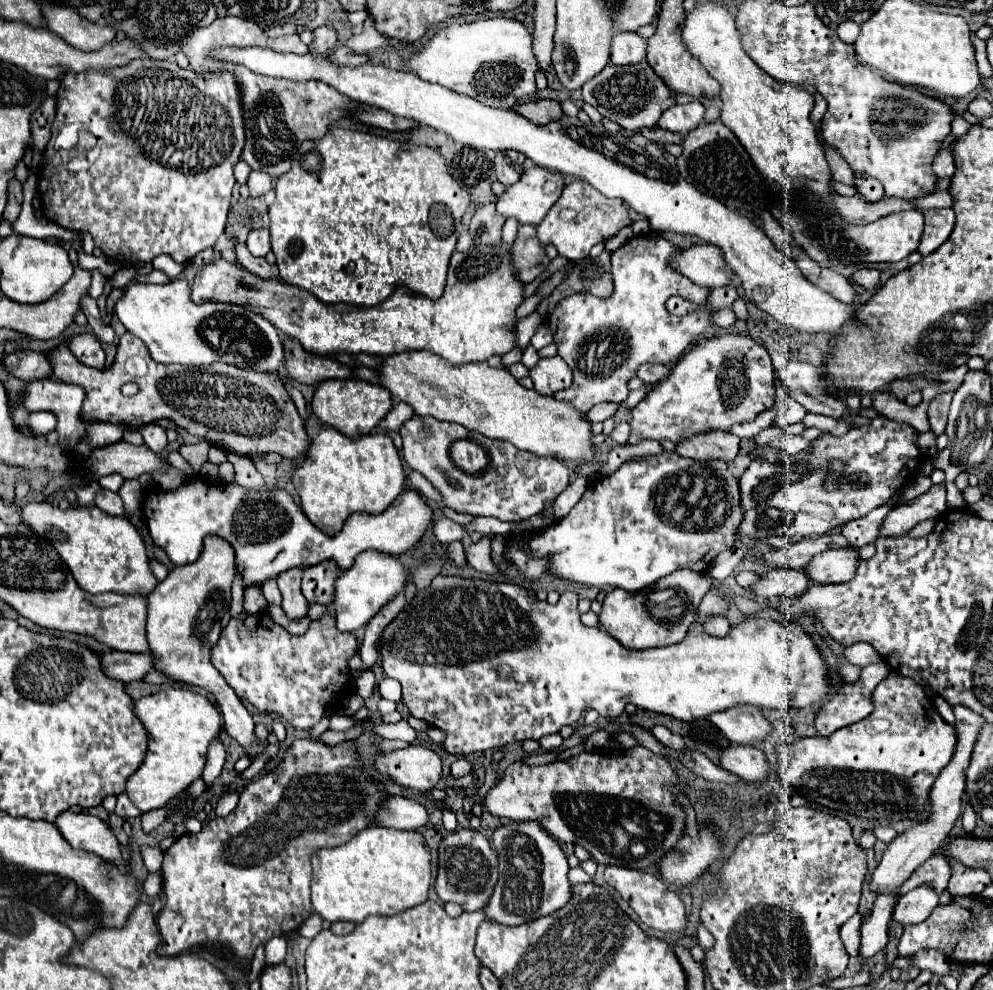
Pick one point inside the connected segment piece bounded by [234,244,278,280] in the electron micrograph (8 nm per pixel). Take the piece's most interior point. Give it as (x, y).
(259, 266)

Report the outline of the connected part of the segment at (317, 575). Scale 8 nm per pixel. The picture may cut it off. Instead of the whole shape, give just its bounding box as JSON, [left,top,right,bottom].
[302,562,340,606]

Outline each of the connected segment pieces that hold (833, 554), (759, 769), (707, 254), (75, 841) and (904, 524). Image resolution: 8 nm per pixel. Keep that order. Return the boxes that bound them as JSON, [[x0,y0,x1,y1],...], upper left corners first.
[[804,548,860,584],[720,744,768,784],[670,244,734,288],[54,810,131,873],[880,484,946,538]]

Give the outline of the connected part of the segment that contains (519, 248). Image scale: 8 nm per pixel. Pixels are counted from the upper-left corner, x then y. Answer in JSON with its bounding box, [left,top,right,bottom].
[512,226,550,284]

